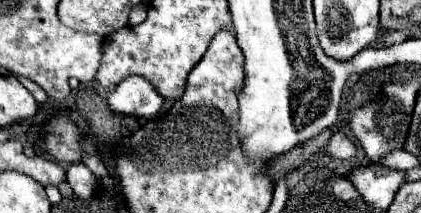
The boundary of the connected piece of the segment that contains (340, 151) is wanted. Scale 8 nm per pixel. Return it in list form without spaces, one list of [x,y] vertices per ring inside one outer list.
[[[337,132],[331,136],[329,144],[327,144],[327,152],[335,158],[341,158],[341,160],[347,160],[347,158],[353,158],[357,154],[355,150],[355,144],[343,134],[343,132]]]

